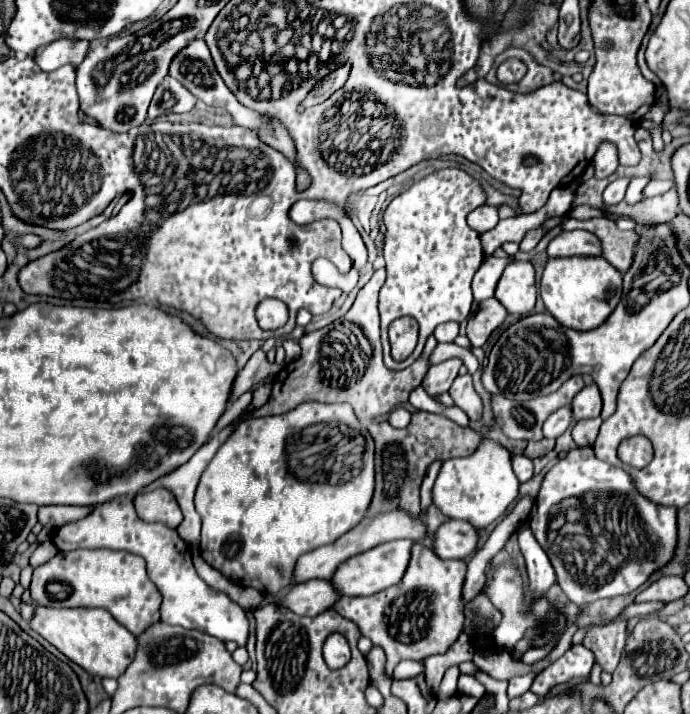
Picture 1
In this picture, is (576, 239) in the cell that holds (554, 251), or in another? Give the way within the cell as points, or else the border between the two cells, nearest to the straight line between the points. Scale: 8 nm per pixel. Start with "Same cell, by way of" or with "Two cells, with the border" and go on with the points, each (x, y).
Same cell, by way of (554, 249)

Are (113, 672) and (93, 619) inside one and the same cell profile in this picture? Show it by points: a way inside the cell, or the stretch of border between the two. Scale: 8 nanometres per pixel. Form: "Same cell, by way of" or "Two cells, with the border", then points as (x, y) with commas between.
Same cell, by way of (115, 665)

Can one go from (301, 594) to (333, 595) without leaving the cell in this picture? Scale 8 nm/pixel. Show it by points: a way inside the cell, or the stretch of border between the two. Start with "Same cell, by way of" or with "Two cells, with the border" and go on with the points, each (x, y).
Same cell, by way of (325, 589)

